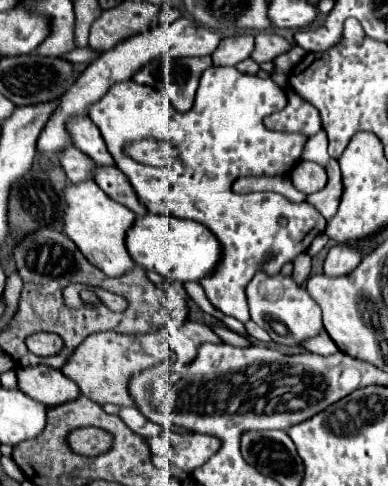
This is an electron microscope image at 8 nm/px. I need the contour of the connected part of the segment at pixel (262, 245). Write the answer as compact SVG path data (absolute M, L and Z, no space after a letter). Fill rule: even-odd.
M208 67L200 77L200 87L196 93L194 107L186 113L176 111L172 101L158 89L148 87L148 85L138 85L132 79L114 83L100 101L96 101L88 107L88 117L100 129L100 133L106 141L106 147L116 161L116 167L128 177L140 203L150 213L194 219L194 221L202 223L204 227L208 227L216 235L216 239L222 247L222 257L220 257L216 269L208 277L204 277L200 281L200 285L204 287L210 303L216 305L216 309L220 309L224 315L230 315L242 323L246 323L246 319L248 319L248 305L246 305L244 289L252 281L252 277L258 271L276 275L284 263L290 263L296 255L304 253L308 249L308 245L312 243L312 239L318 233L322 233L326 227L326 219L306 203L292 203L275 192L236 195L232 191L232 183L238 177L284 175L284 173L290 173L300 163L300 155L302 155L306 137L292 135L292 133L268 131L262 125L262 119L266 115L272 115L284 107L286 107L286 95L272 79L260 79L258 75L246 75L246 73L240 73L236 67ZM146 137L166 141L168 145L172 145L172 149L176 151L176 159L166 167L150 167L150 165L142 165L122 153L124 143L146 139ZM268 253L272 257L262 265L262 257L266 257Z

